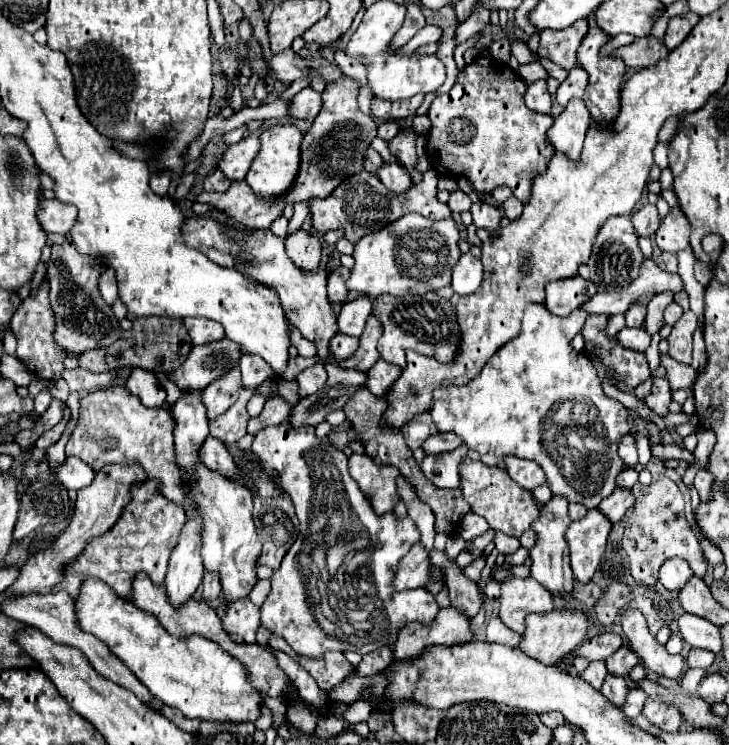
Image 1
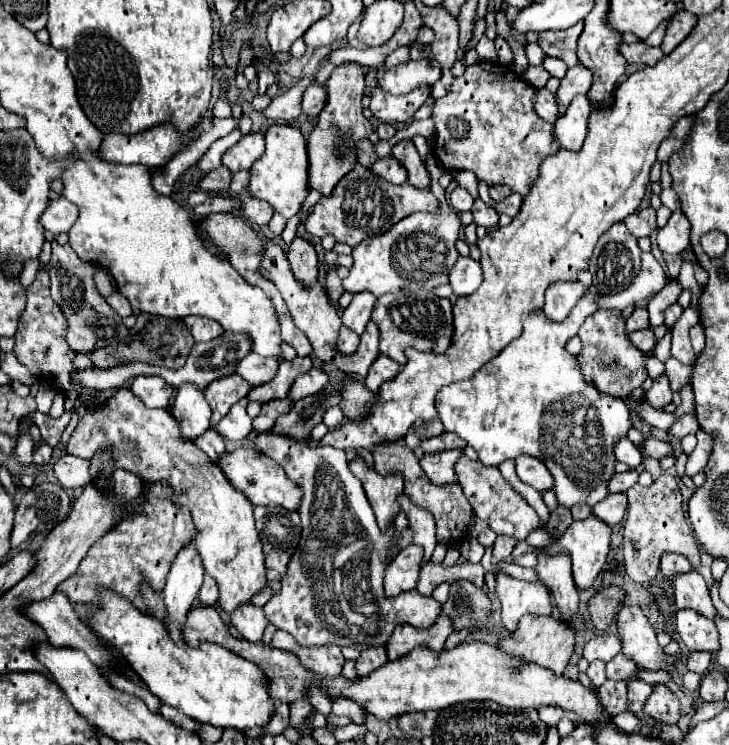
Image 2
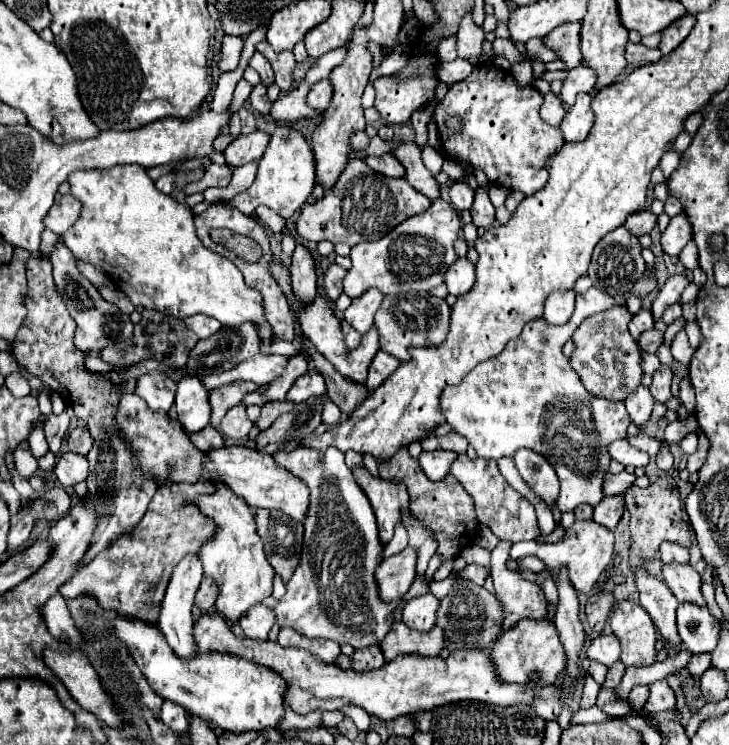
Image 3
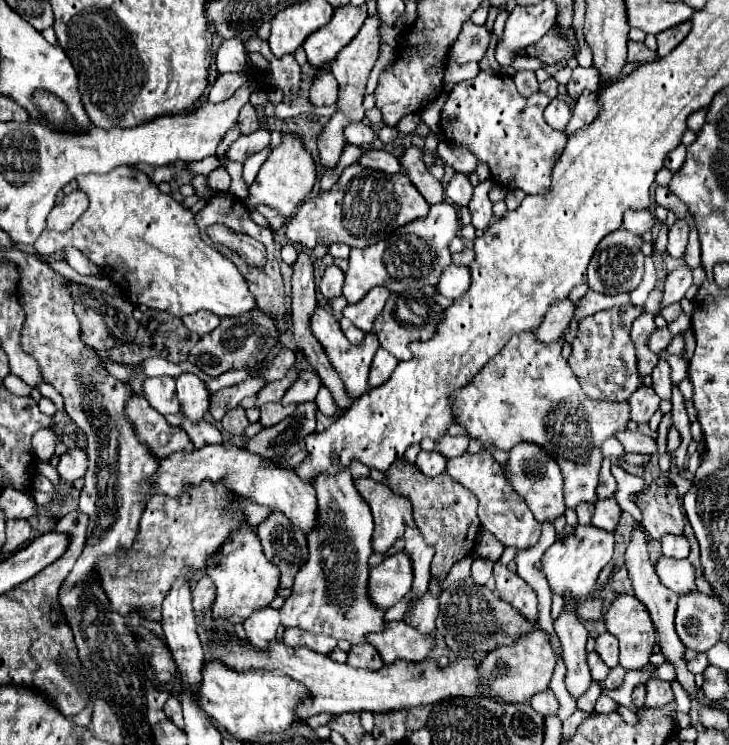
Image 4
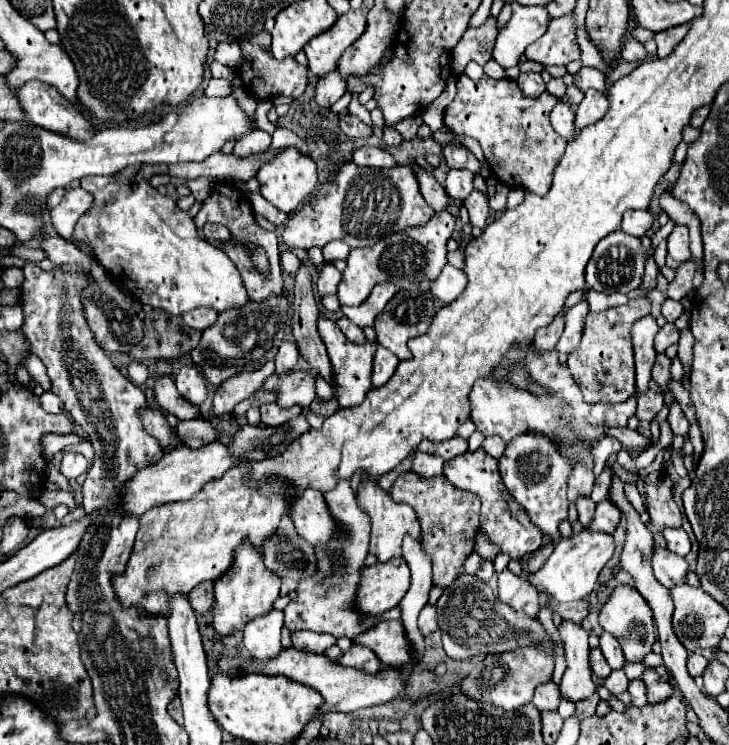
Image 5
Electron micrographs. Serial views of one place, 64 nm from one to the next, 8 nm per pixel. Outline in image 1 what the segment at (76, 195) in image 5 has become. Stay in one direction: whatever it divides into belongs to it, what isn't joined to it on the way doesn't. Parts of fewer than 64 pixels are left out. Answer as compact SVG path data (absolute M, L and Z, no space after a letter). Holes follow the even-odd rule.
M42 200L38 210L38 222L50 234L68 234L76 222L78 210L72 204L64 204L60 200Z

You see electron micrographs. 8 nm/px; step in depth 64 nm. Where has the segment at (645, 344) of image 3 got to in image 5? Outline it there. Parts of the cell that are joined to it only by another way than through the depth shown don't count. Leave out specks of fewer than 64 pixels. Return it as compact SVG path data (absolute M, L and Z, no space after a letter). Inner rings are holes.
M666 324L666 326L662 326L660 332L656 334L654 348L656 348L656 352L664 352L668 346L678 344L678 340L680 340L680 330L676 328L676 324Z

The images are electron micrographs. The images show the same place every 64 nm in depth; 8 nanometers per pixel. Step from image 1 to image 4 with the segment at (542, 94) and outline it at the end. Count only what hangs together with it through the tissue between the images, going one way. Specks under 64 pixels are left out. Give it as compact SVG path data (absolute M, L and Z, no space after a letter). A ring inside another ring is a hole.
M554 98L554 100L550 102L550 106L544 110L544 118L546 118L546 122L548 122L552 128L564 132L564 130L566 130L566 124L568 124L570 118L572 118L572 110L570 110L570 106L568 106L564 100Z

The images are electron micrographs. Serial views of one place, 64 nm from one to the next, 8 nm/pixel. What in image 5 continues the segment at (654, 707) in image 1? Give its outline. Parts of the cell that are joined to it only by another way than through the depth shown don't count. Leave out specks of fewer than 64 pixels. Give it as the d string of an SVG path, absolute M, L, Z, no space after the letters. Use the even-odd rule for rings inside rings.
M648 668L648 670L642 674L642 680L644 680L646 688L648 688L646 696L648 696L648 702L650 702L650 704L664 702L664 700L672 694L672 690L674 690L668 682L664 682L664 680L658 676L658 672L656 672L654 668Z

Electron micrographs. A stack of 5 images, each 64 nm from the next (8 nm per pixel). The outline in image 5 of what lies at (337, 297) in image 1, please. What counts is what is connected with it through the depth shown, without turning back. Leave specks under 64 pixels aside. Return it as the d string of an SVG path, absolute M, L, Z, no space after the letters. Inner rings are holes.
M324 264L322 270L320 270L320 276L318 276L318 294L320 296L326 296L326 294L336 294L338 290L338 282L340 282L340 272L334 268L334 264Z

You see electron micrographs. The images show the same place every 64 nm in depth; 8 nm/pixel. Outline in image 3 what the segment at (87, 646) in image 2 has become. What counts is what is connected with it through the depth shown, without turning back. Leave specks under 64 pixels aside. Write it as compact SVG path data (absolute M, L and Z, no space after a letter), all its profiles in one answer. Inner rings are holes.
M56 594L52 596L46 606L44 606L44 620L48 624L48 630L60 638L60 640L68 640L72 648L82 648L82 640L80 640L80 632L76 630L74 622L72 622L72 616L66 608L66 600Z

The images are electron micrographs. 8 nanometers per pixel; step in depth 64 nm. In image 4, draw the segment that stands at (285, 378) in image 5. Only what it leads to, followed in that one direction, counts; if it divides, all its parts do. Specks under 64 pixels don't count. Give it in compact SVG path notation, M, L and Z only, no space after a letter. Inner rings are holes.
M314 370L298 372L298 378L296 378L294 384L286 390L286 394L282 396L282 406L314 402L320 384L322 384L322 382L320 382L320 378L318 378L318 374L316 374Z

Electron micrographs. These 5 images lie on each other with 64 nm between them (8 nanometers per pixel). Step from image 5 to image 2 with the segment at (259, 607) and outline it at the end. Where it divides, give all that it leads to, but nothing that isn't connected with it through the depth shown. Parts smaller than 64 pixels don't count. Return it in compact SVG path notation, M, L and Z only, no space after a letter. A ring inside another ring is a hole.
M120 388L92 412L86 412L72 432L66 450L80 458L92 458L96 450L112 448L116 464L138 474L144 482L166 480L174 490L174 502L190 508L196 528L200 530L194 546L202 556L206 572L218 582L218 606L232 614L244 602L266 588L266 566L262 542L254 526L254 514L248 498L232 488L222 470L208 462L206 454L192 442L180 438L180 426L168 410L150 410L130 390Z

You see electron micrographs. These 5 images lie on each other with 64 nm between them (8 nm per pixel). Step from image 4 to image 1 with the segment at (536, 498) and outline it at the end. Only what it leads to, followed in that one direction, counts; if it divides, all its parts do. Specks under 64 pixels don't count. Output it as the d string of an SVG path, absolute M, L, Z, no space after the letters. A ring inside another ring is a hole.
M510 456L510 458L506 458L506 466L508 466L510 478L516 480L526 490L534 490L536 486L546 484L544 470L536 462L532 462L532 460Z

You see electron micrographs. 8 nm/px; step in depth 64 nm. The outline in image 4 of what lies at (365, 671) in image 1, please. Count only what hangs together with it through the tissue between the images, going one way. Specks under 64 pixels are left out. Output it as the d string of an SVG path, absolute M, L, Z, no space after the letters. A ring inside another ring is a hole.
M362 642L362 644L354 644L348 652L348 660L346 664L354 666L354 668L368 668L368 670L380 670L380 666L384 666L380 654L376 652L374 646Z

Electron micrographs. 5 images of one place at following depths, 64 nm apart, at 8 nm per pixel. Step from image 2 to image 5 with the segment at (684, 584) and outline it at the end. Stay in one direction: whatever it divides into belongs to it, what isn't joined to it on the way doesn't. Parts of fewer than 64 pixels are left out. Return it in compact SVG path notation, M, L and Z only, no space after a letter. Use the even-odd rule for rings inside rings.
M656 544L652 550L652 570L660 584L672 588L686 582L684 574L688 570L688 562L682 556L672 554L664 544Z

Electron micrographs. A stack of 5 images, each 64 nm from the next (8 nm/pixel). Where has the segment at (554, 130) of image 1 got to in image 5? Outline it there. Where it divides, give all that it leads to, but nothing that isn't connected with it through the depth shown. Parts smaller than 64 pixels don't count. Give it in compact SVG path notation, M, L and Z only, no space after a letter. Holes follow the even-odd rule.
M586 90L586 98L576 110L576 128L584 128L598 122L598 118L602 118L608 112L608 106L610 104L604 92Z

